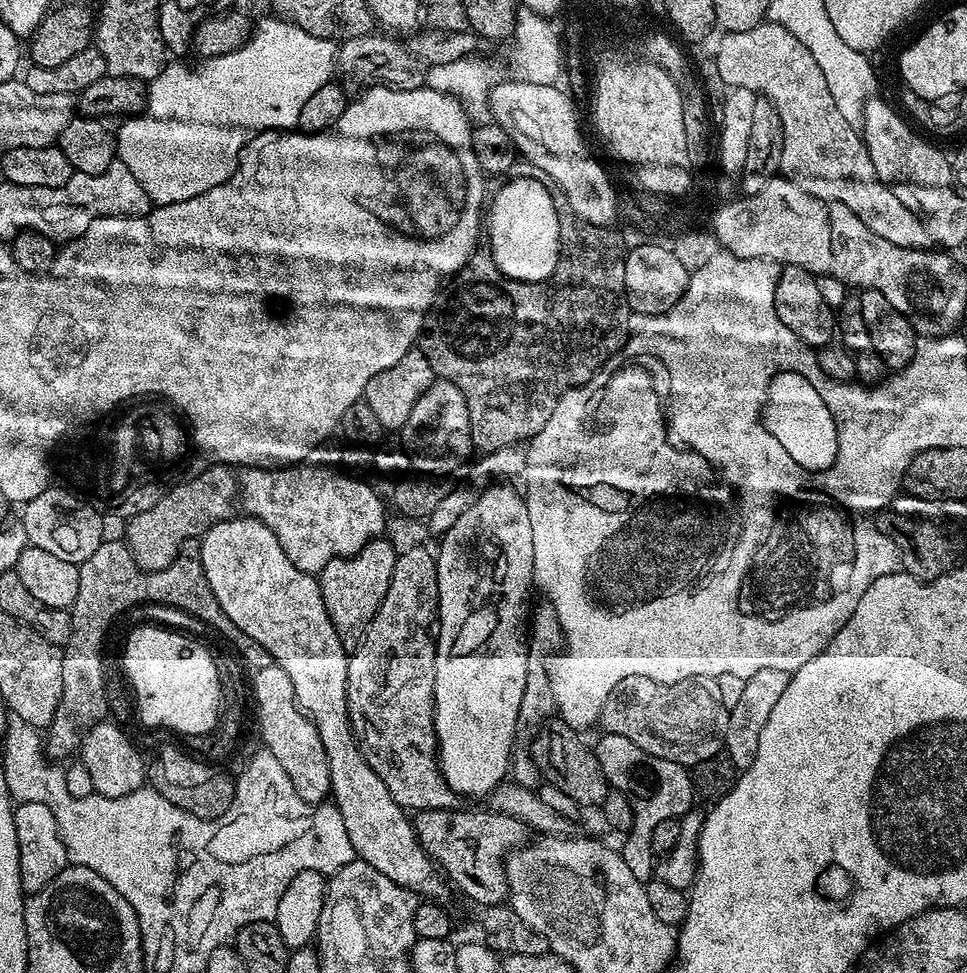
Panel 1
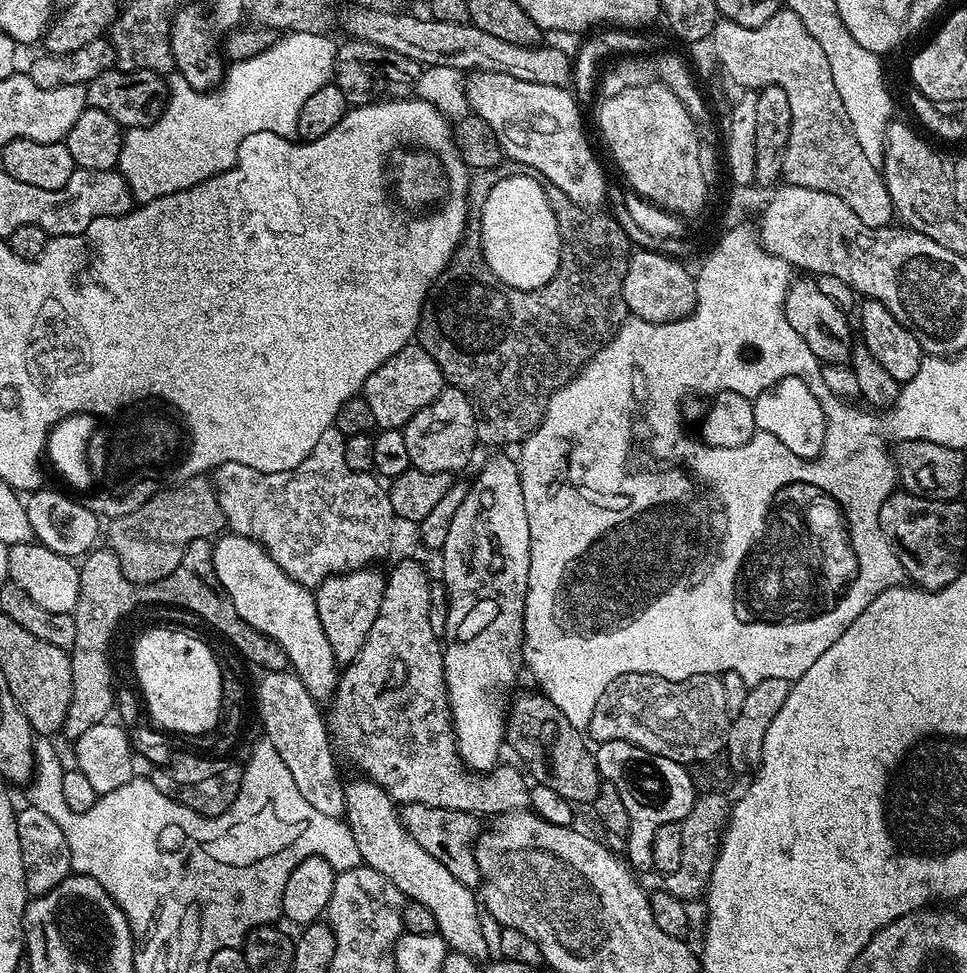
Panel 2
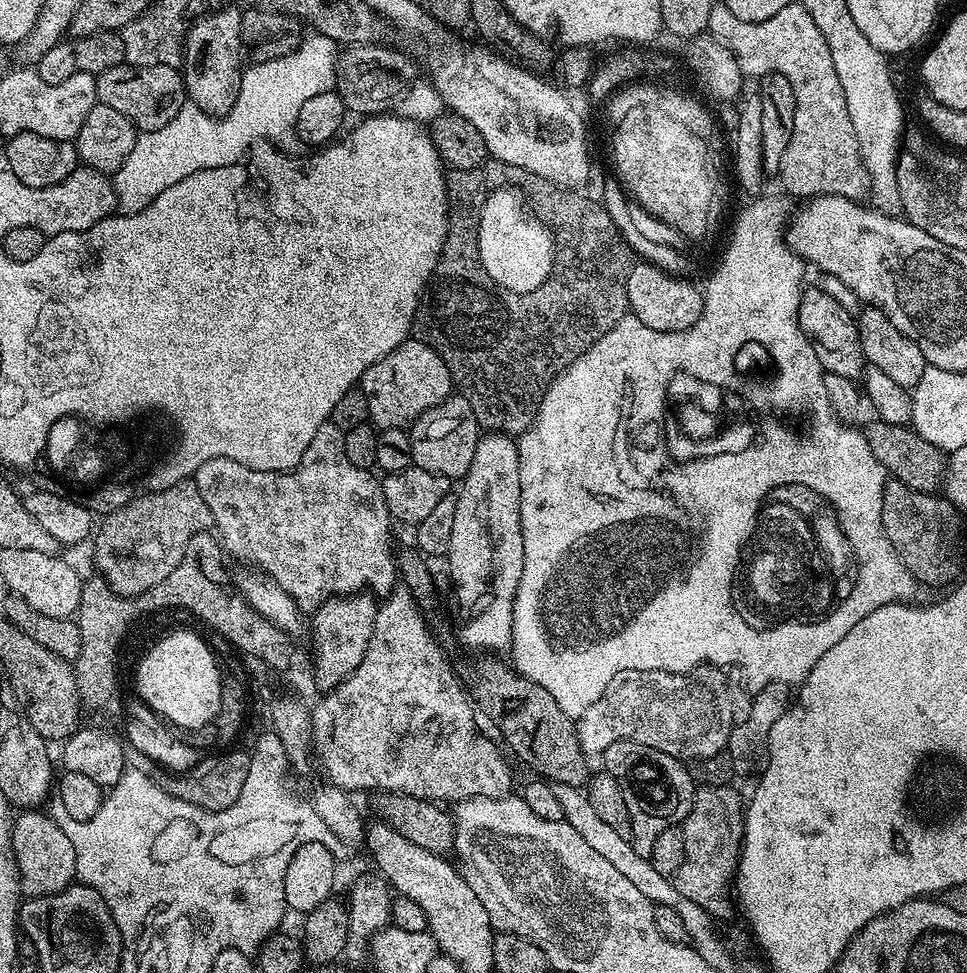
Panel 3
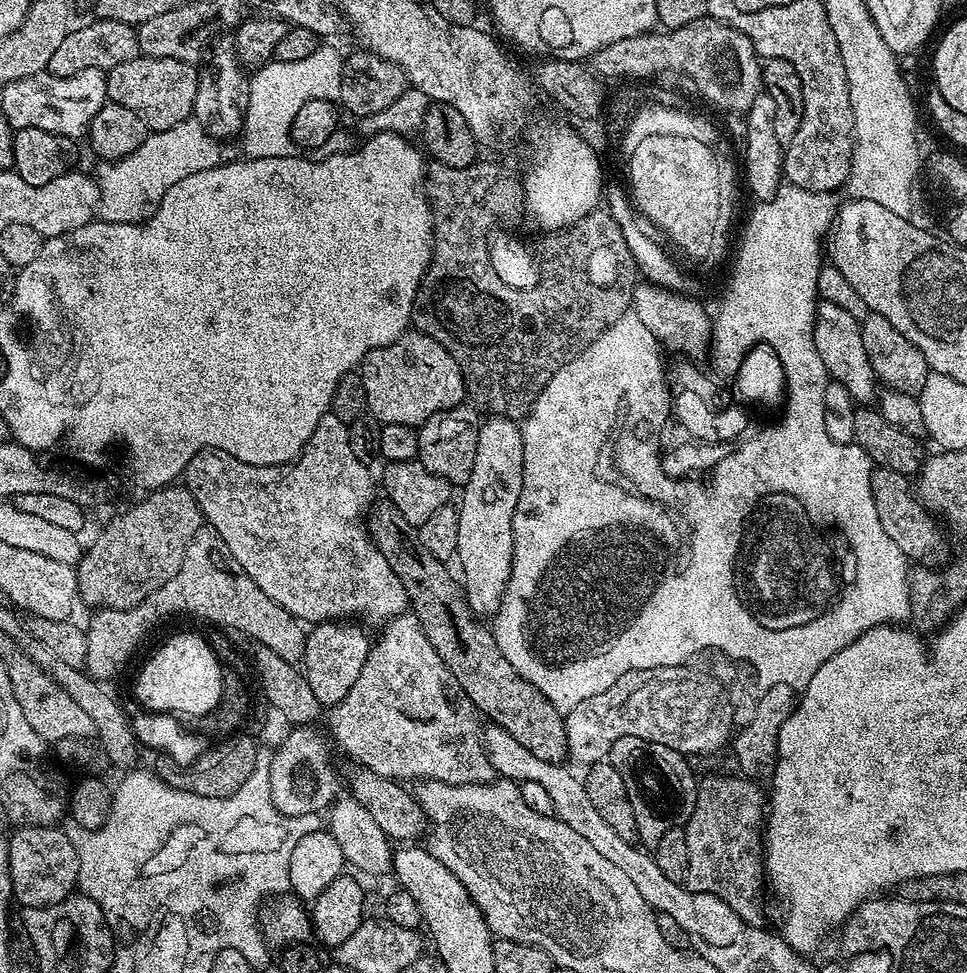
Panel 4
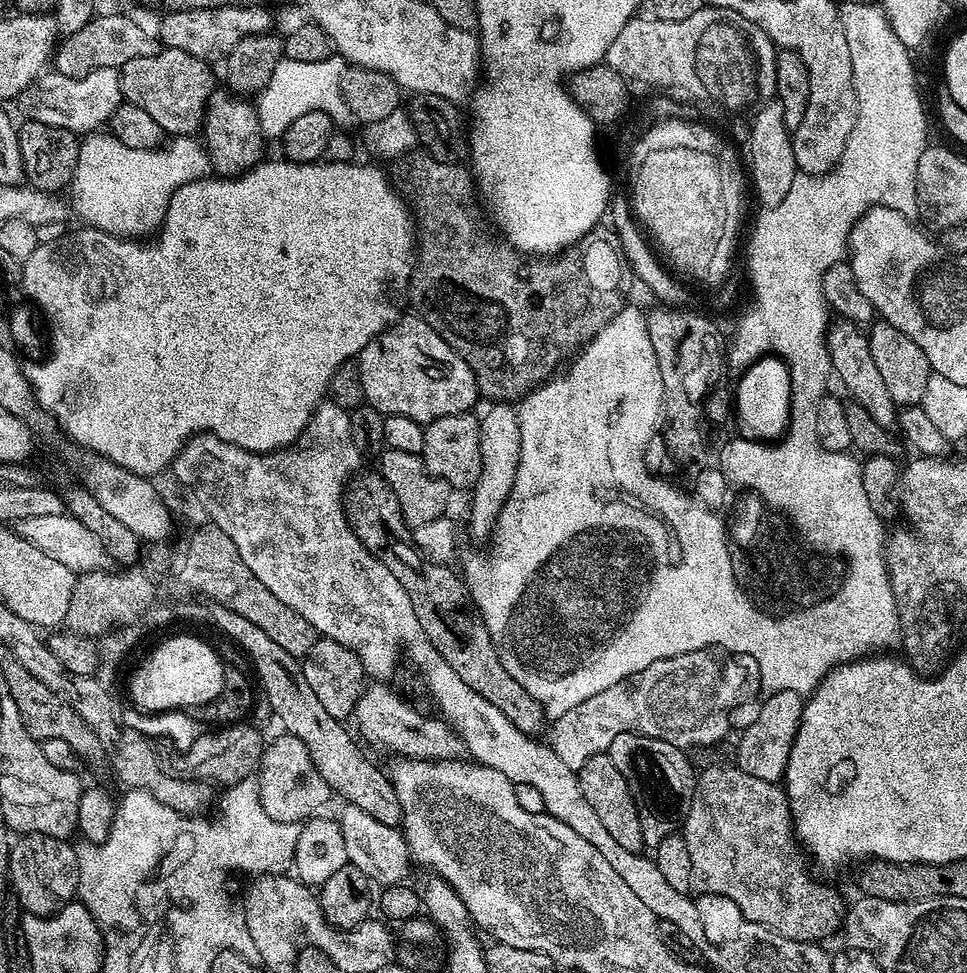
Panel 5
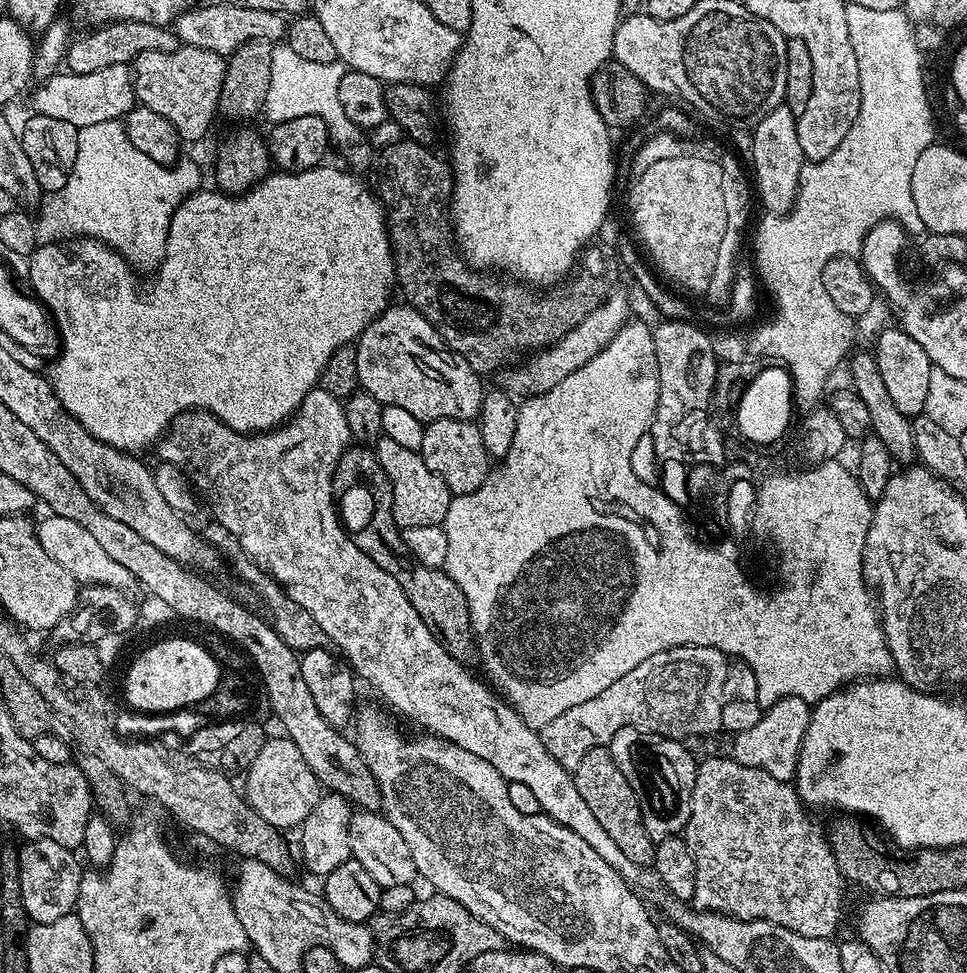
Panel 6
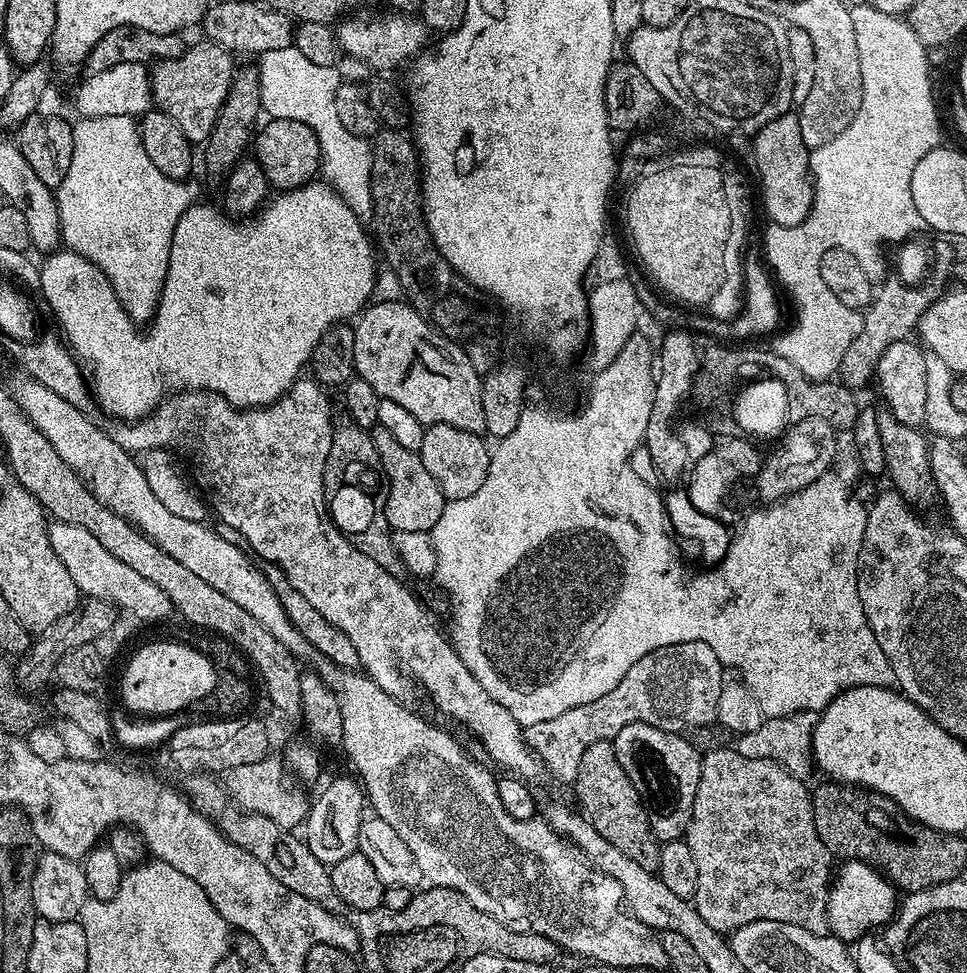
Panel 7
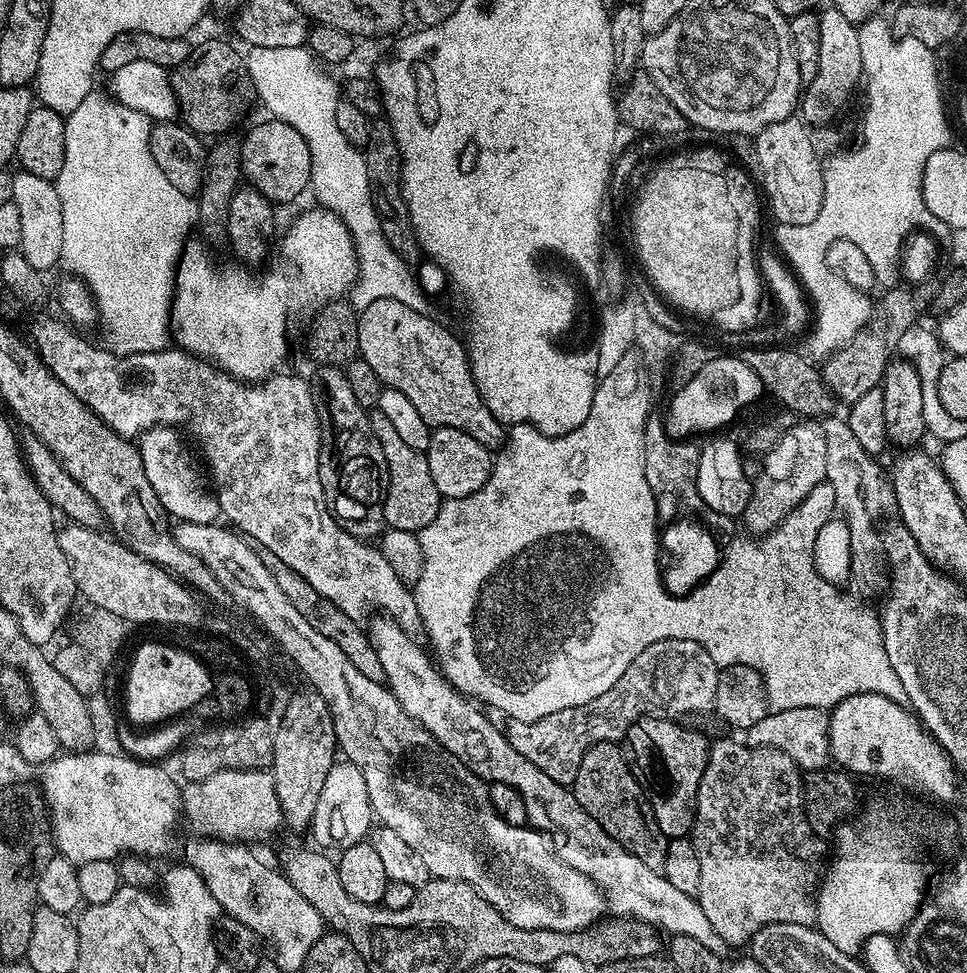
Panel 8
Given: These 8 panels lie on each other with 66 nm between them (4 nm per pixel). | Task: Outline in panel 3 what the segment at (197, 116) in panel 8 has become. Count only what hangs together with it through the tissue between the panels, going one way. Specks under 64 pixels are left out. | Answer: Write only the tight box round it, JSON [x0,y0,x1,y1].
[96,62,186,132]

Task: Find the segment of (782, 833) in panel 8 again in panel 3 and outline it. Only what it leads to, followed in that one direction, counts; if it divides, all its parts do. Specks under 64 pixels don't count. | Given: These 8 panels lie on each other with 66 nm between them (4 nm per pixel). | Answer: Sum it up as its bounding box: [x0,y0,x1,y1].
[671,784,746,909]

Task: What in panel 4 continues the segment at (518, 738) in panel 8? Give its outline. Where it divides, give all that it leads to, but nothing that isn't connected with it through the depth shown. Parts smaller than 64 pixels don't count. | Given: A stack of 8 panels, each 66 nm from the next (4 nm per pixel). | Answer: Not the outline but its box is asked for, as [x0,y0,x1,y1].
[564,654,734,766]

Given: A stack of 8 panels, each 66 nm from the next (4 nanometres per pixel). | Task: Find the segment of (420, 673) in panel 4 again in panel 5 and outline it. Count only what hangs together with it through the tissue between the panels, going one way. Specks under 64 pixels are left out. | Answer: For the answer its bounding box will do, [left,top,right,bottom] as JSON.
[354,683,465,760]

